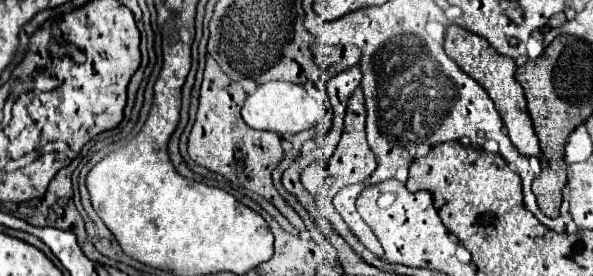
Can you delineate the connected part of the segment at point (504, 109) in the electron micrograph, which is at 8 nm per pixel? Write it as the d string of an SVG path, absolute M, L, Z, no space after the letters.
M455 23L449 25L449 29L445 33L445 53L489 93L491 101L495 103L495 107L497 107L507 131L509 131L511 143L523 155L539 155L539 139L533 131L533 123L531 123L531 117L529 117L527 107L525 107L523 89L515 79L515 71L517 71L515 61L511 57L497 53L483 37L479 37L479 35L471 33Z

